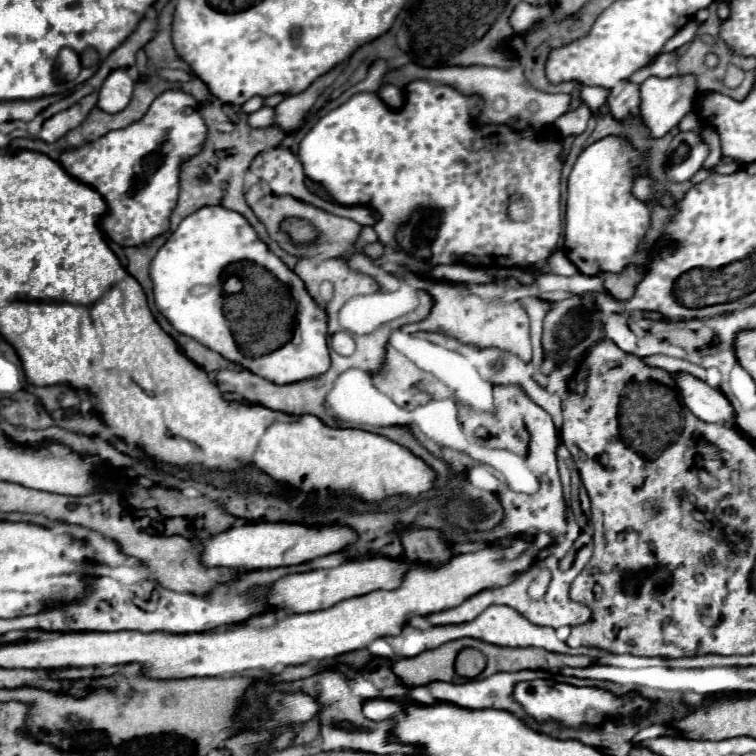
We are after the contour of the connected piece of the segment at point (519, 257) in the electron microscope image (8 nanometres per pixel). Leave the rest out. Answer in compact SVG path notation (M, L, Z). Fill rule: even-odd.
M414 80L410 84L404 86L404 104L400 110L390 110L390 106L386 106L378 94L374 92L360 92L354 94L348 102L344 102L342 106L334 108L332 112L328 112L326 116L322 116L316 126L302 138L300 148L298 148L298 158L304 166L304 174L306 178L310 178L312 182L322 184L328 194L344 206L368 206L376 212L376 224L374 224L374 232L378 234L378 240L392 248L392 250L402 250L398 240L396 240L396 232L400 230L402 224L406 224L410 220L410 216L420 210L420 208L428 208L438 212L438 228L436 228L436 236L430 244L432 248L432 256L428 258L428 264L438 266L438 264L468 264L474 268L522 268L522 270L538 270L538 272L550 272L548 266L548 258L556 252L558 248L558 240L560 240L560 230L562 230L562 218L560 218L560 174L562 174L562 140L556 136L556 132L552 128L546 130L534 130L532 126L526 128L514 128L510 124L480 124L478 116L482 112L482 98L480 96L466 96L462 92L458 92L452 86L432 86L426 80ZM510 192L520 192L532 206L532 218L526 224L510 224L508 216L506 216L506 196L510 196Z

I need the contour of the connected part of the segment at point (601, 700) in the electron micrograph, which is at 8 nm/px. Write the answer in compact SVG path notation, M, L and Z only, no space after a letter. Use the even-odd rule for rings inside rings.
M532 680L532 682L520 682L514 688L514 698L524 706L524 710L536 718L538 722L556 720L564 726L582 726L582 724L600 724L608 714L622 716L640 712L644 714L650 708L650 702L640 698L638 694L628 694L622 698L612 696L610 692L598 690L598 688L574 688L568 684L558 684L554 680Z

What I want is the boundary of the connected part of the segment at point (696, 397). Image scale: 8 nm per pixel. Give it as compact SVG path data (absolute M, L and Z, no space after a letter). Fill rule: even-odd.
M676 372L672 374L672 378L676 382L676 388L680 392L684 406L700 420L734 424L732 404L726 400L722 392L718 392L716 388L708 386L700 378L686 372Z

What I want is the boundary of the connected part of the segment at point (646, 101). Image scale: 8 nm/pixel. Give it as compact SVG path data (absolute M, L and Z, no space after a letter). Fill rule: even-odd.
M682 74L682 76L670 76L670 78L656 78L650 76L640 84L640 116L642 122L650 128L652 136L660 138L666 132L670 132L678 122L692 110L694 98L698 96L698 84L694 74Z

